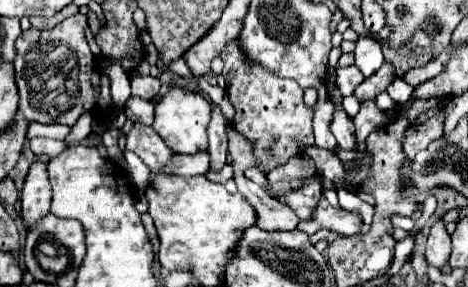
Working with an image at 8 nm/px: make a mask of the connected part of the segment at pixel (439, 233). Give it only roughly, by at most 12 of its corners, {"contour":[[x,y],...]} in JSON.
{"contour":[[438,220],[426,242],[426,260],[442,268],[450,258],[450,236]]}

